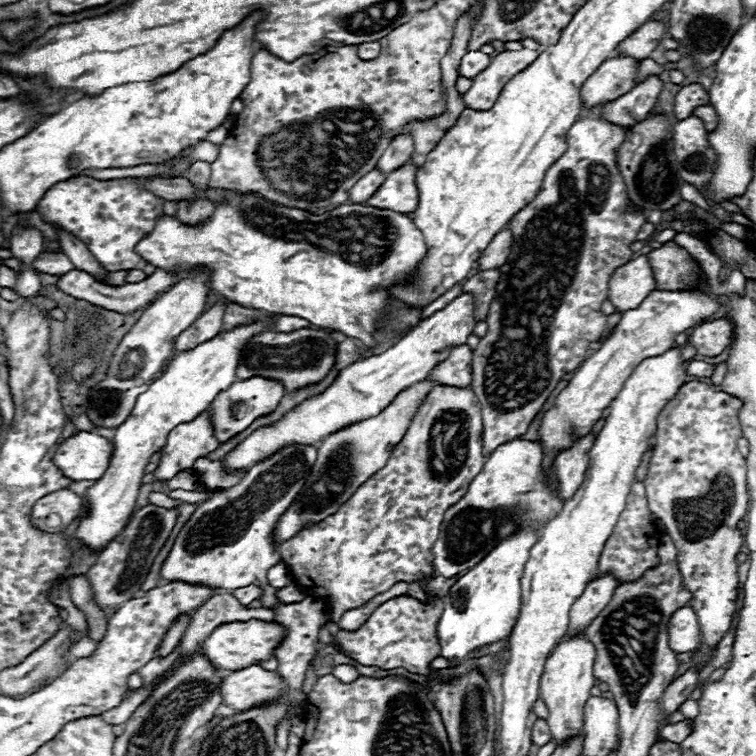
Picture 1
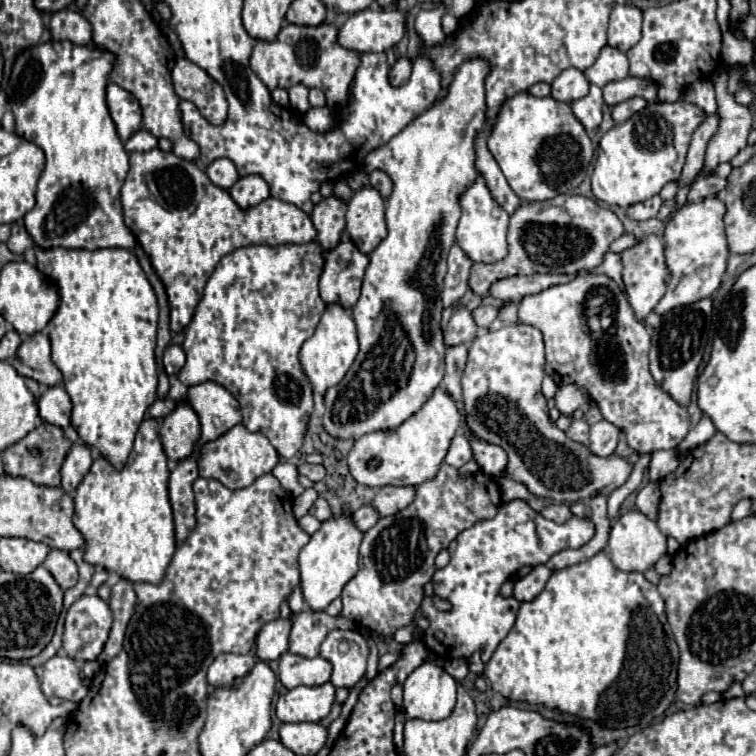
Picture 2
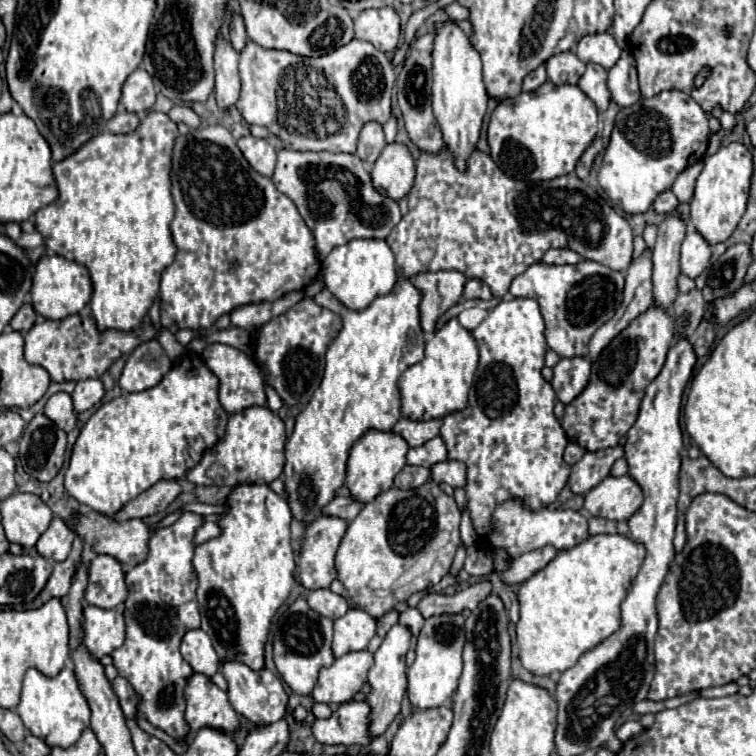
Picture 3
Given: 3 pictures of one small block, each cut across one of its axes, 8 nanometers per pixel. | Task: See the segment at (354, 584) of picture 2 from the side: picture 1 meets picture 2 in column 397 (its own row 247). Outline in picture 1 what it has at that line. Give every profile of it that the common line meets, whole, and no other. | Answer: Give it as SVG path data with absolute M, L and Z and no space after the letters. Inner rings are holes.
M598 104L590 108L568 130L568 150L548 168L532 204L520 210L508 224L516 236L516 244L512 256L508 256L502 266L496 296L486 316L488 336L480 340L472 358L472 392L482 408L484 456L494 452L500 444L522 436L540 414L562 376L576 370L582 360L586 360L588 344L598 340L608 324L608 316L602 312L602 302L608 298L608 280L616 268L632 260L634 252L630 244L646 224L646 214L628 210L626 184L616 162L616 150L626 138L626 128L602 118L604 106L606 104ZM562 346L572 350L572 360L556 360L556 350Z

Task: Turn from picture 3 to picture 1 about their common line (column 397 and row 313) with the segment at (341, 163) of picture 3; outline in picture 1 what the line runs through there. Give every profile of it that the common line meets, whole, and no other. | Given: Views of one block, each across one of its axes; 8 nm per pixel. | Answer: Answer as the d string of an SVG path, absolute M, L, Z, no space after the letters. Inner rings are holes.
M226 300L224 302L218 302L214 304L210 310L202 312L200 318L196 322L192 322L178 338L176 338L176 344L174 348L178 352L182 350L190 350L190 348L196 348L198 344L210 340L212 336L216 336L222 326L224 326L224 310L226 310Z

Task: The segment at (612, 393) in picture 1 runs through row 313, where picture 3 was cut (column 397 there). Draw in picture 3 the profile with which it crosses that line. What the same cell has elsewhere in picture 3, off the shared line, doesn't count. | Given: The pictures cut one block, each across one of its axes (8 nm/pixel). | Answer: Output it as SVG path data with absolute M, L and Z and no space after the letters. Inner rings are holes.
M396 624L390 628L382 646L374 654L374 664L368 672L370 692L366 694L366 704L370 706L368 734L372 738L382 736L388 730L388 726L392 724L392 720L400 714L400 704L406 694L406 652L408 652L408 648L410 648L410 632L408 632L408 628Z

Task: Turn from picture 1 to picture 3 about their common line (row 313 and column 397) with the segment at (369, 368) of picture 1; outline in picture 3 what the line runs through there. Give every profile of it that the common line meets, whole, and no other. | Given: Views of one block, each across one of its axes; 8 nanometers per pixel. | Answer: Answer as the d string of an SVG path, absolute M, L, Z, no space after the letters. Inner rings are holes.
M370 430L364 434L350 450L348 466L346 466L346 488L350 490L350 498L366 504L374 500L378 494L392 488L394 476L406 466L408 444L394 432L378 432Z

